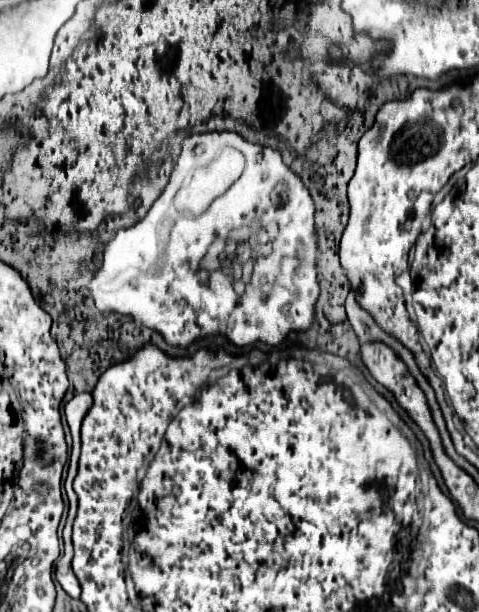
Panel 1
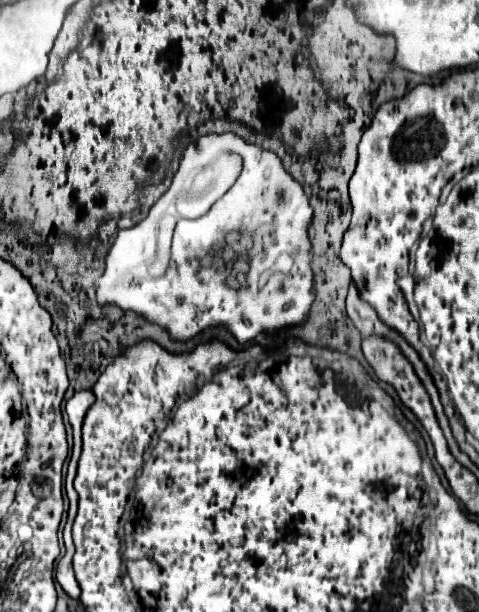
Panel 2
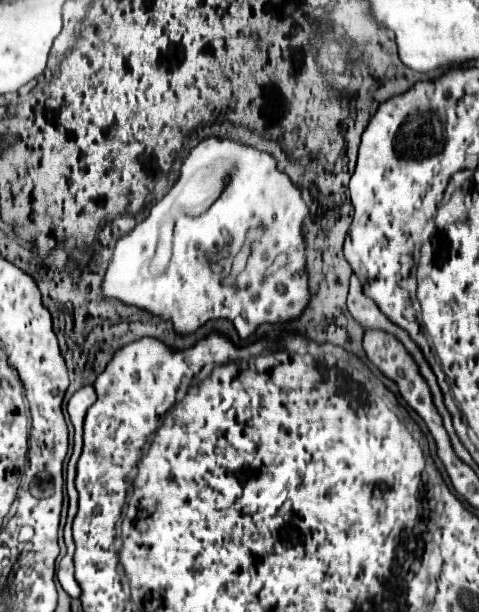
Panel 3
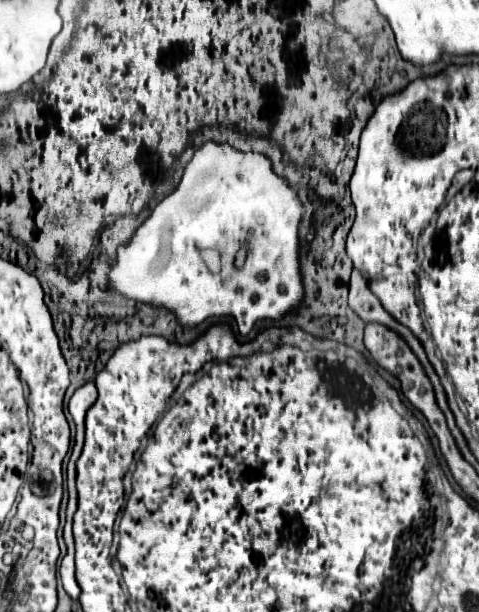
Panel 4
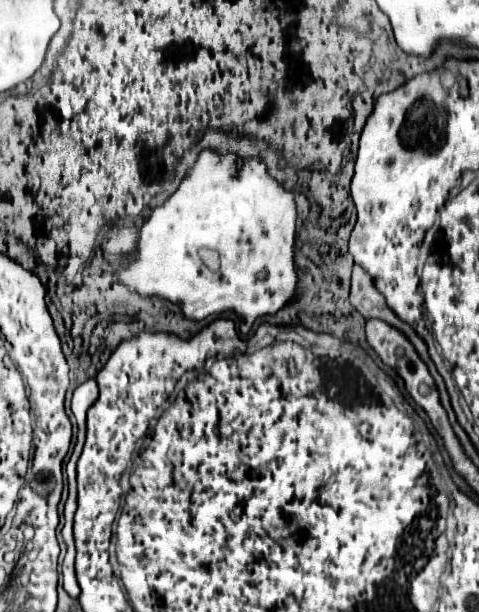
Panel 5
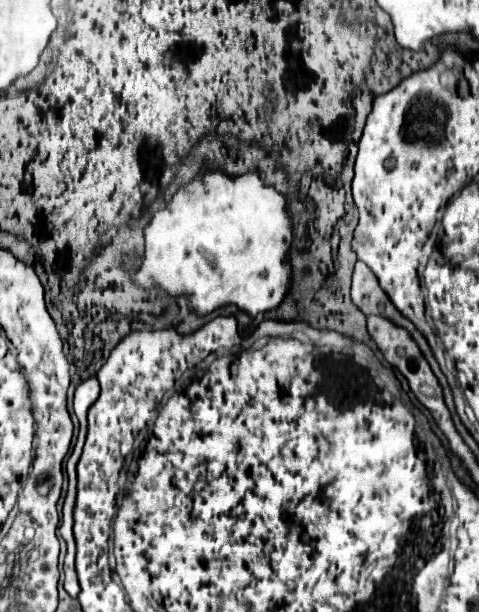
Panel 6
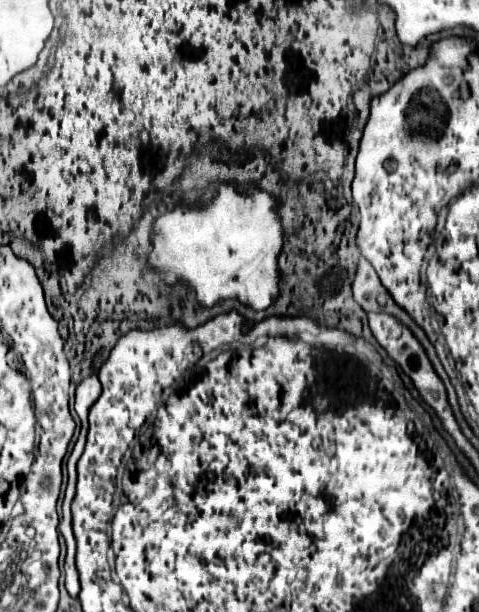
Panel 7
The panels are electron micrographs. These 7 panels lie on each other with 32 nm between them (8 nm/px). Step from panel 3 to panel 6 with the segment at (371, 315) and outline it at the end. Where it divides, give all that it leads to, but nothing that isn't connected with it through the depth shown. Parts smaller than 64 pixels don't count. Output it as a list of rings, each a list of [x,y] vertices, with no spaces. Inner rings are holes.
[[[360,260],[356,262],[356,268],[354,268],[352,300],[366,316],[384,314],[390,320],[394,320],[396,324],[400,324],[402,328],[406,328],[408,332],[416,330],[414,324],[410,324],[410,320],[406,320],[406,316],[400,316],[400,312],[394,308],[394,304],[390,304],[390,298],[386,294],[382,294],[382,288],[378,288],[378,278],[374,278],[370,268],[366,268],[366,264],[362,264]]]

